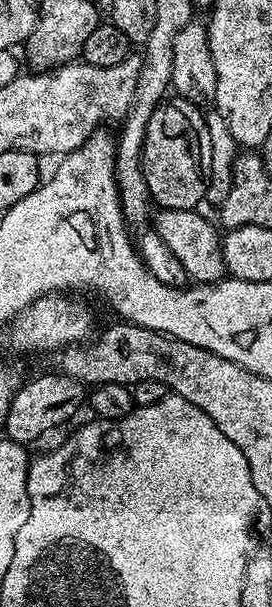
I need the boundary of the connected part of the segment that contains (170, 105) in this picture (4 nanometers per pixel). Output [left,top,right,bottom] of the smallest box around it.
[143,97,207,211]

